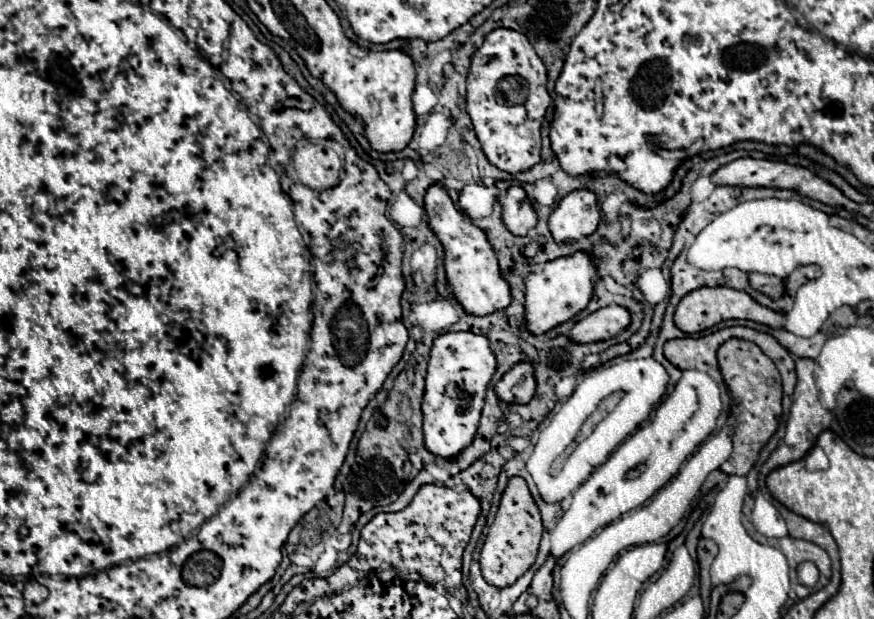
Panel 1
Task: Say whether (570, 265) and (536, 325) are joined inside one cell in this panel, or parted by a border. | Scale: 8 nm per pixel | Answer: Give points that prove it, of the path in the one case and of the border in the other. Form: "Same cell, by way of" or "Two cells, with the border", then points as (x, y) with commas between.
Same cell, by way of (546, 294)

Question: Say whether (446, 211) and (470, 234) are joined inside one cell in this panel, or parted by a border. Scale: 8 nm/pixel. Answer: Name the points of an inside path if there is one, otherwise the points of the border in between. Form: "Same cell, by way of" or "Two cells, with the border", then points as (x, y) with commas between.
Same cell, by way of (458, 224)

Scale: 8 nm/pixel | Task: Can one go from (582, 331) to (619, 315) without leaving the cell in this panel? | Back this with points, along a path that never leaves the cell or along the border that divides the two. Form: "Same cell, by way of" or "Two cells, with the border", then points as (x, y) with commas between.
Same cell, by way of (600, 319)

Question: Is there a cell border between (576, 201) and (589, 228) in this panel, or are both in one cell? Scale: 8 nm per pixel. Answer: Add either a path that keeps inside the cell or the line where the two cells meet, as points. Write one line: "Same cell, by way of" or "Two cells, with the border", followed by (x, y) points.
Same cell, by way of (582, 215)

